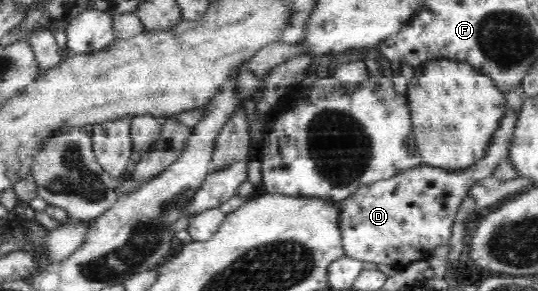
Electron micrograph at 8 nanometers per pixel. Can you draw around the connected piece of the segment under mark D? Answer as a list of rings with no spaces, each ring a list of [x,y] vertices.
[[[508,109],[486,155],[464,170],[449,172],[420,164],[392,178],[360,186],[352,197],[338,204],[344,255],[394,268],[425,264],[438,245],[449,243],[454,217],[462,201],[468,197],[470,187],[476,181],[492,176],[500,160],[507,157],[517,121],[514,112]]]

